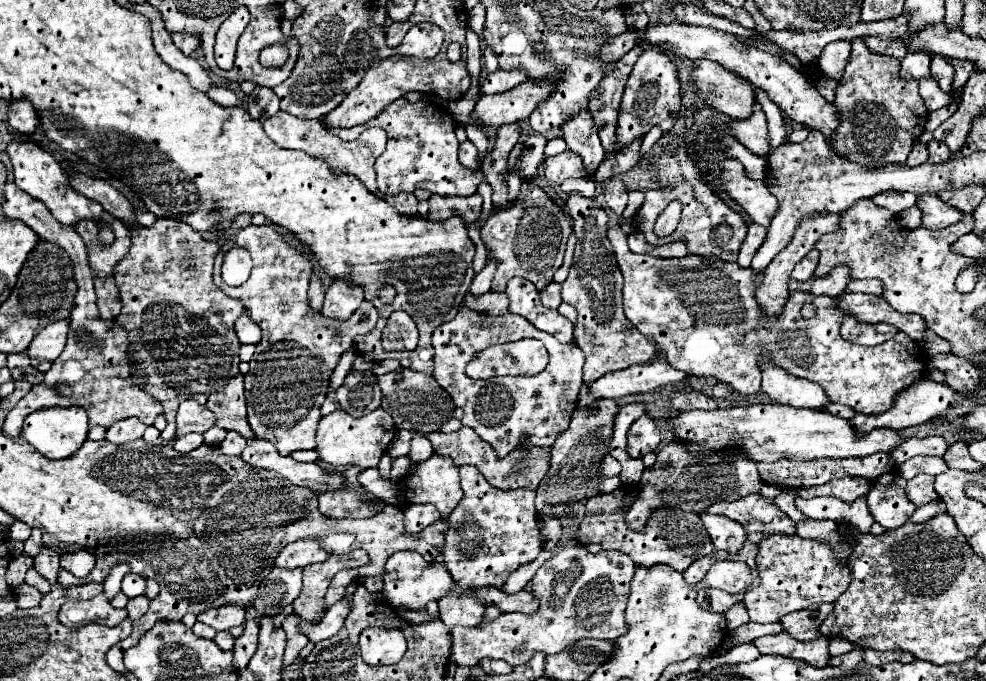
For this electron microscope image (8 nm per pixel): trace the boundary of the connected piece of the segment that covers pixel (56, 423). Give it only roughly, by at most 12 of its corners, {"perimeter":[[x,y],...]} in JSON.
{"perimeter":[[79,406],[31,412],[21,436],[45,458],[71,456],[89,432]]}

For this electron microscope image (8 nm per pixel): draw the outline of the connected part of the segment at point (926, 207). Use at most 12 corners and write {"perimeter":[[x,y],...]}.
{"perimeter":[[923,194],[917,204],[923,226],[941,230],[957,224],[963,212],[937,194]]}

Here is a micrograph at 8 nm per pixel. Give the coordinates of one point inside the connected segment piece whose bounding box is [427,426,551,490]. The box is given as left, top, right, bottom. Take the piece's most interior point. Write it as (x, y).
(524, 467)

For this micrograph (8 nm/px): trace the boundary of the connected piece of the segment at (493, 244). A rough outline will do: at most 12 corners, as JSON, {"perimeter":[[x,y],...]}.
{"perimeter":[[525,138],[519,198],[481,238],[497,258],[491,290],[523,276],[537,290],[563,262],[573,218],[533,182],[547,138]]}

